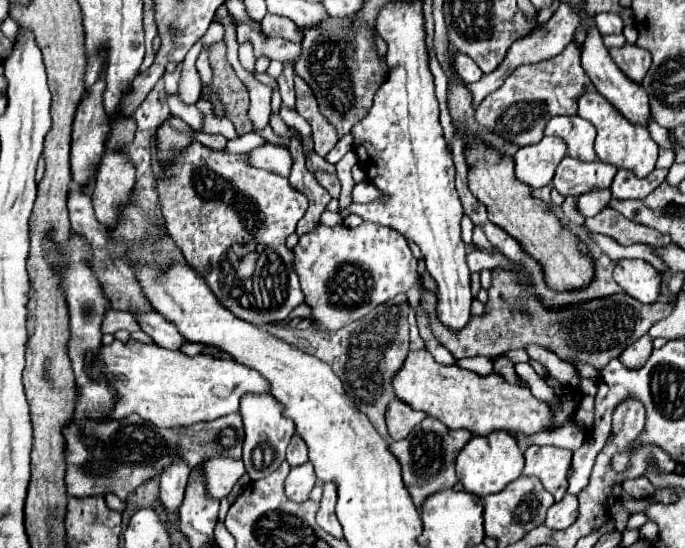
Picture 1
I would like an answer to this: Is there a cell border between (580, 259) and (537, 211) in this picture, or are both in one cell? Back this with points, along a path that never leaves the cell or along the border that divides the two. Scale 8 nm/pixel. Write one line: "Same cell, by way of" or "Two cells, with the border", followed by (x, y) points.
Same cell, by way of (552, 240)

